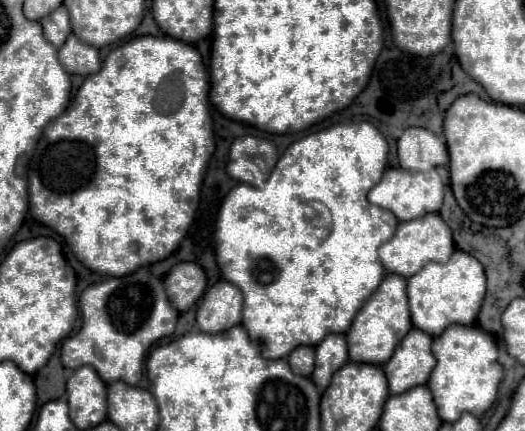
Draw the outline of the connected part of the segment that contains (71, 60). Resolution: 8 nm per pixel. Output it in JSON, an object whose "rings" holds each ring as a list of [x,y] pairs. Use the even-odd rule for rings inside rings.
{"rings":[[[70,35],[60,47],[58,57],[70,75],[92,75],[100,69],[100,53],[96,47],[78,41],[76,35]]]}

